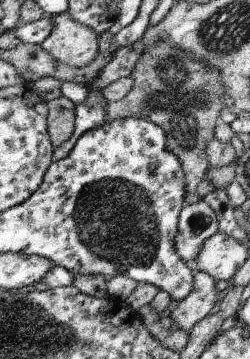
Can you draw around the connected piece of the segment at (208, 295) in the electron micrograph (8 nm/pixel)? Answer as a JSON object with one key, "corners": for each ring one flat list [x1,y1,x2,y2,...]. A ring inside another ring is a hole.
{"corners":[[194,272,194,288,180,304,168,312,178,330,192,335,195,325,208,319,219,307,220,297,216,289,216,280,206,272]]}

